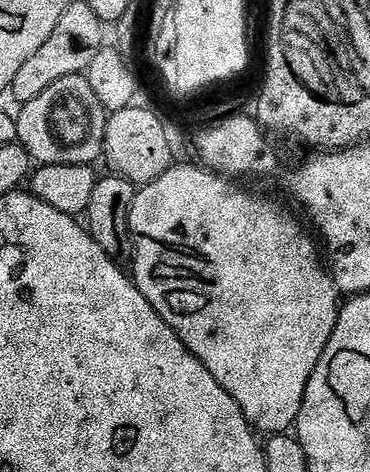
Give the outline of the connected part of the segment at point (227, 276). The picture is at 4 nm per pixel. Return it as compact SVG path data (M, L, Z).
M175 163L167 172L160 174L160 178L156 178L151 184L141 185L135 191L134 200L130 203L130 238L132 261L134 260L132 279L140 294L148 298L150 305L160 314L160 318L164 318L164 322L168 322L170 329L180 337L184 346L188 346L190 353L200 358L200 362L204 362L208 374L212 374L212 378L216 378L216 382L220 382L220 386L224 386L224 390L232 394L232 398L238 403L251 425L259 433L282 434L293 429L298 423L308 382L336 330L340 311L340 293L334 285L329 267L320 255L319 245L309 231L306 233L292 217L285 216L280 209L273 208L268 201L261 200L260 197L253 196L242 188L237 188L234 185L237 183L231 182L225 175L211 172L209 168L199 166L197 163L194 164Z

